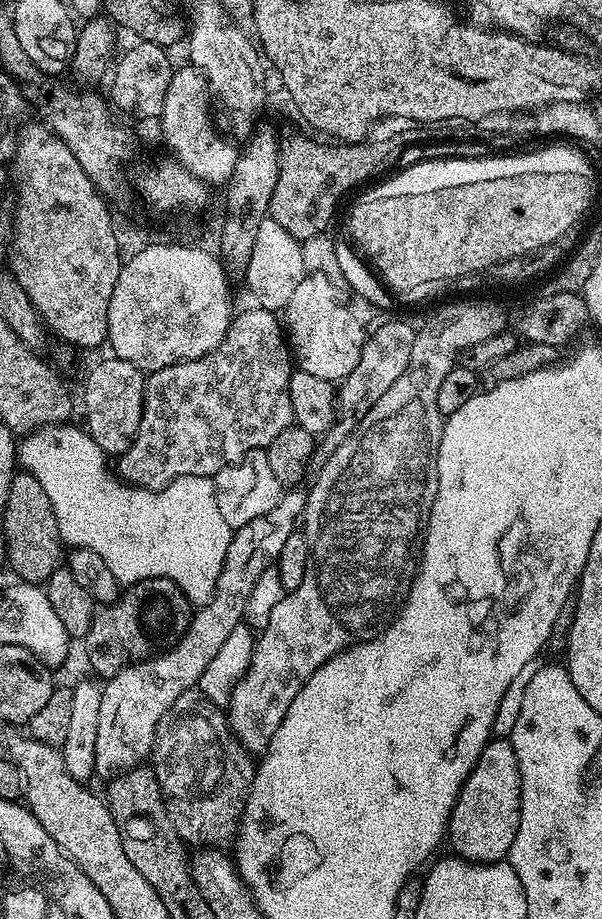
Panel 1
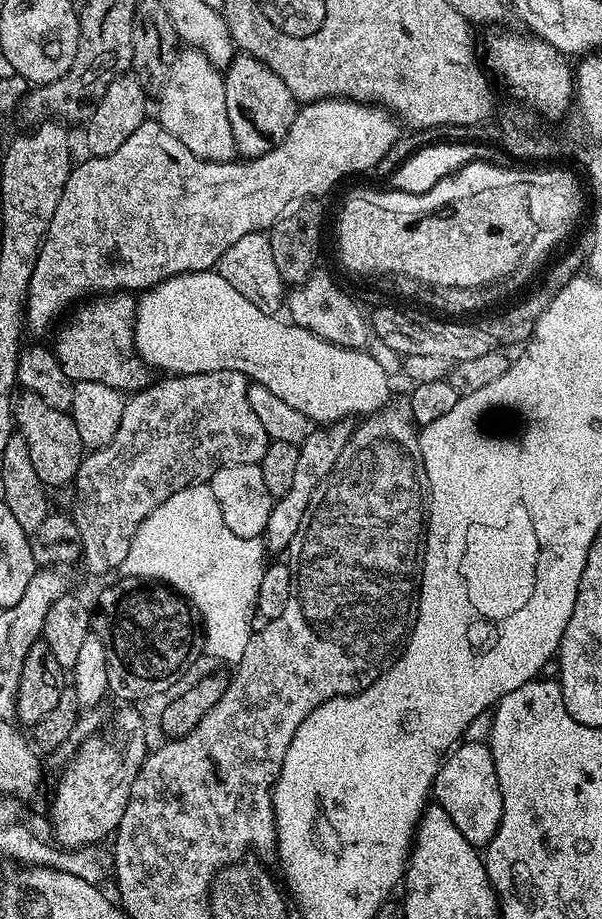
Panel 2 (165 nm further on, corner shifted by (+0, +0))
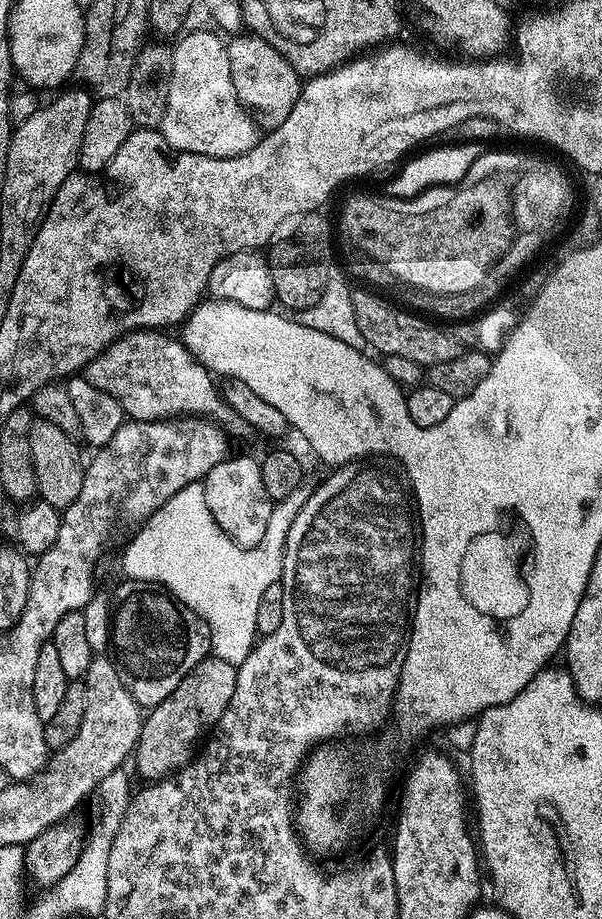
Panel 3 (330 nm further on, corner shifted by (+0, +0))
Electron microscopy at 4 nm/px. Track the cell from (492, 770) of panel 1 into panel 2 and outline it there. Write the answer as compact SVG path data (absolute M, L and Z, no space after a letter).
M470 741L451 749L441 763L436 781L432 783L432 796L435 803L450 814L454 826L458 826L458 834L462 834L466 842L473 844L477 850L487 846L502 818L500 787L496 781L494 758L487 743Z

